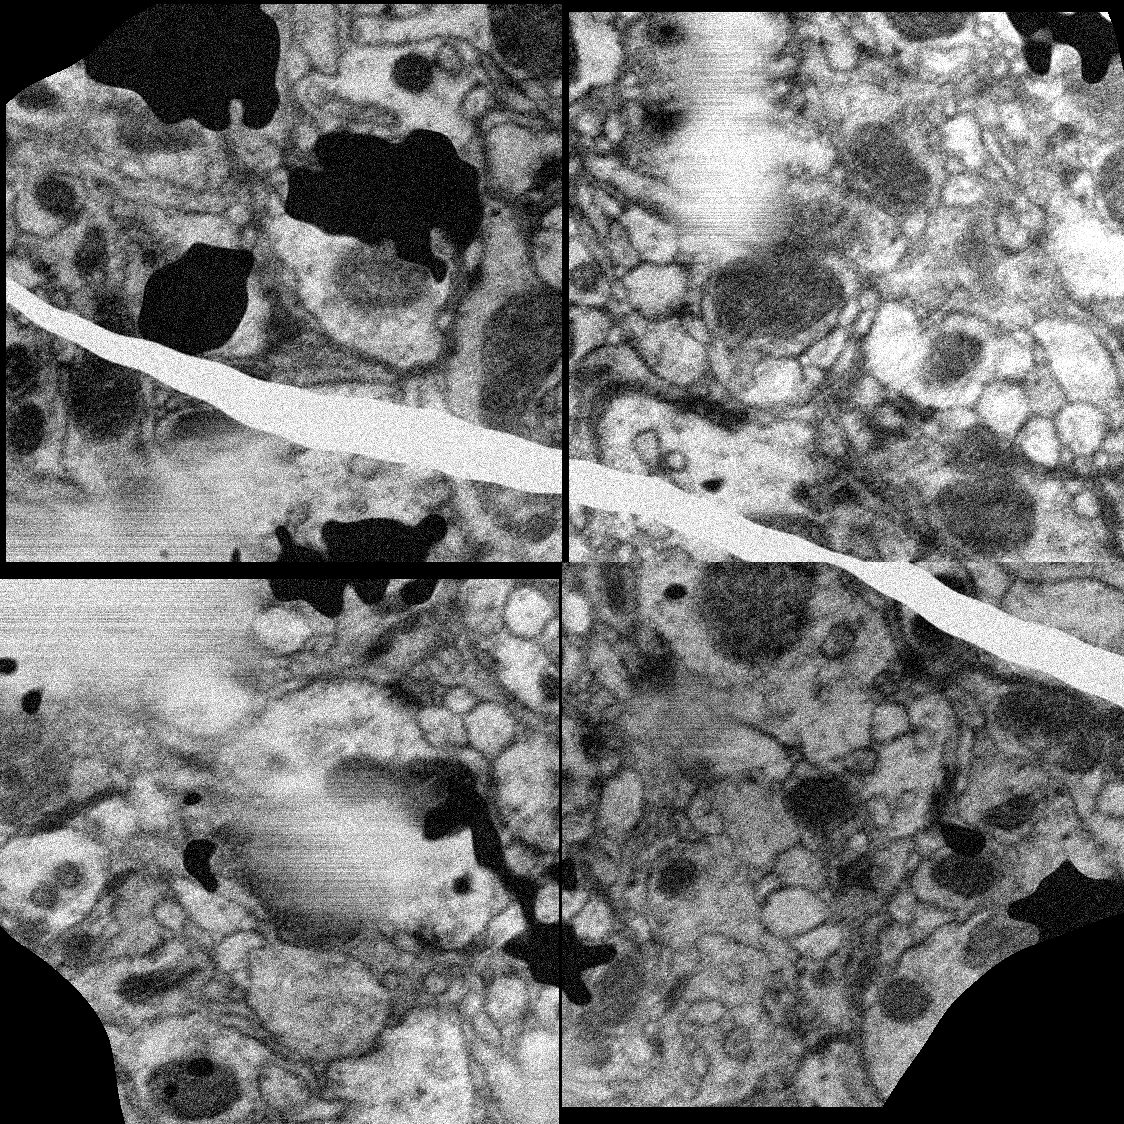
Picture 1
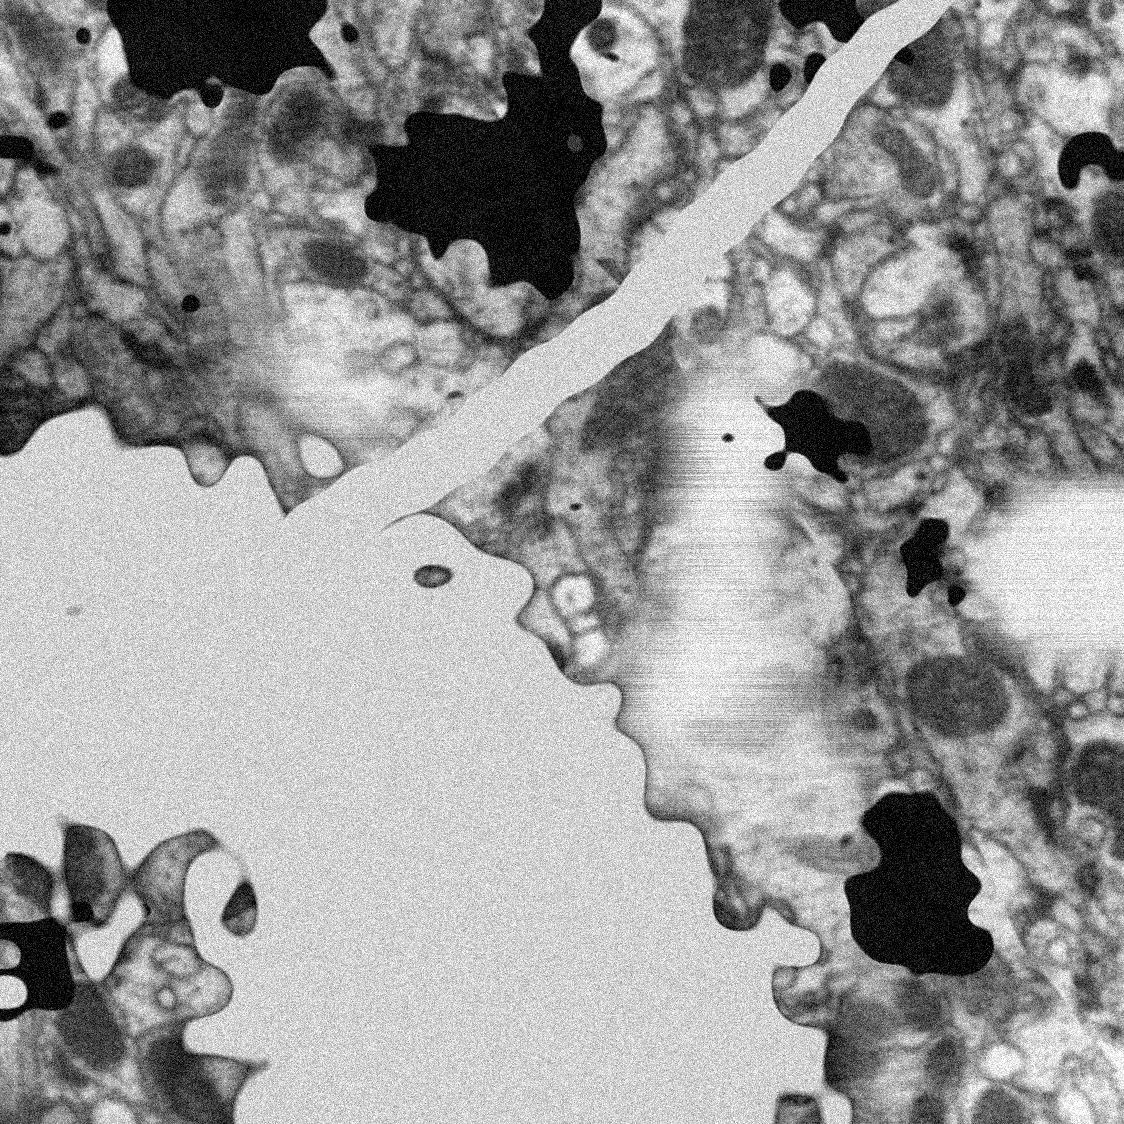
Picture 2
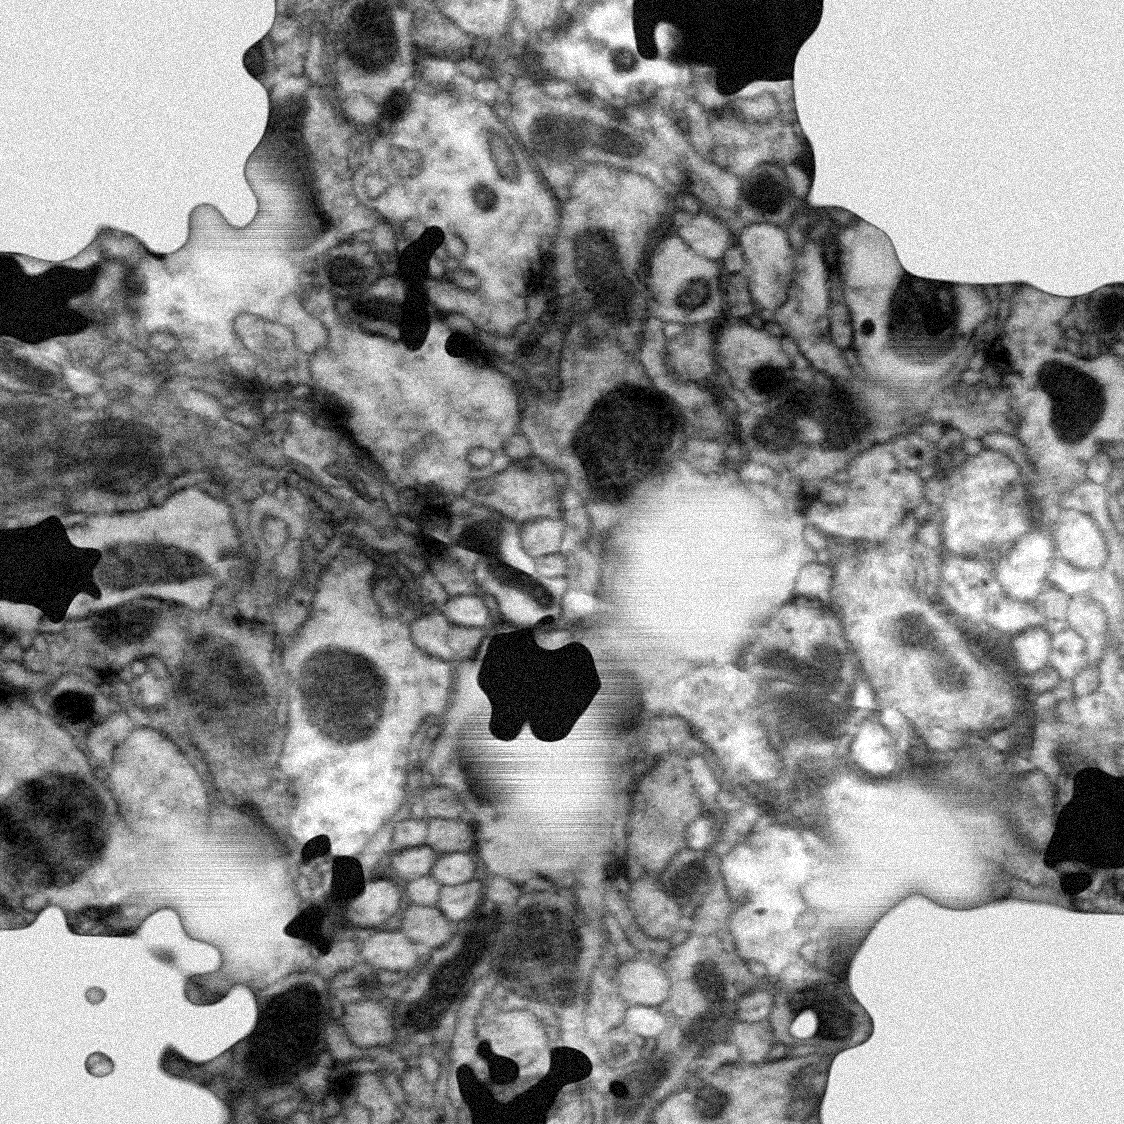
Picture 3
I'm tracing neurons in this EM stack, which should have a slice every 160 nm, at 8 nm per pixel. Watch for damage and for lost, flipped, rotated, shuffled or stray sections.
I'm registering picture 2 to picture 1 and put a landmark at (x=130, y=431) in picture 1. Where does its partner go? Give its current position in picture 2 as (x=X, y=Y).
(x=230, y=220)

